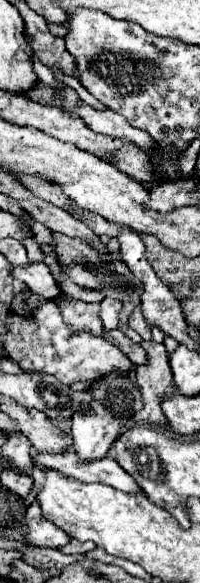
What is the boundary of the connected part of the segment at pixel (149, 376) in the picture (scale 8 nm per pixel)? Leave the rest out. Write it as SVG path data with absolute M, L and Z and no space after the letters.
M146 341L146 355L148 361L136 367L136 383L144 397L144 409L134 413L138 423L158 423L166 425L166 417L160 409L160 395L174 389L172 383L172 369L168 365L168 353L162 343Z

